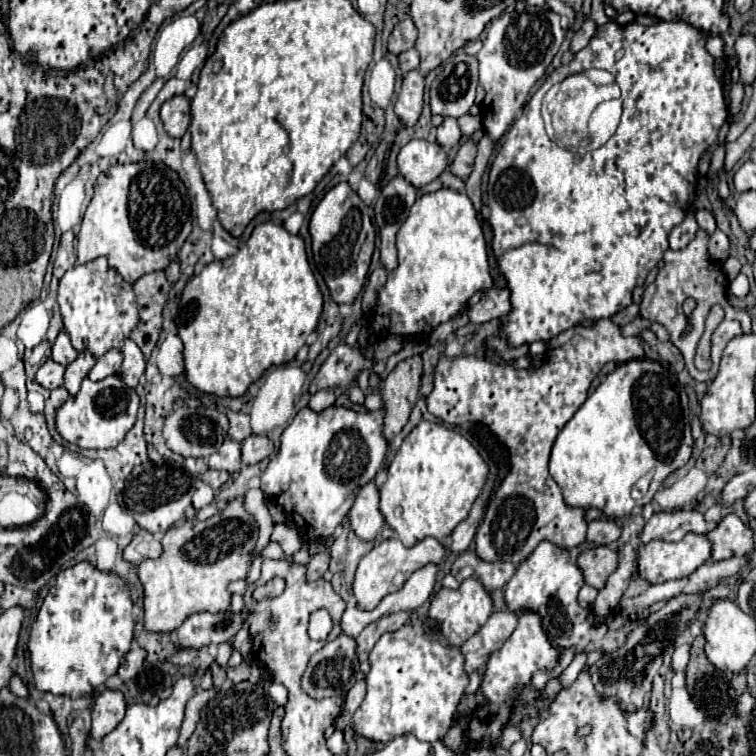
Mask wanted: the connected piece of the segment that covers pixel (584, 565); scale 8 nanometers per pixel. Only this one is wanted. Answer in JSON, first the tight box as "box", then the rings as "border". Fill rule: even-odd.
{"box":[578,547,618,589],"border":[[[612,547],[584,549],[578,557],[578,567],[584,573],[584,581],[596,589],[602,589],[608,577],[618,567],[618,553]]]}

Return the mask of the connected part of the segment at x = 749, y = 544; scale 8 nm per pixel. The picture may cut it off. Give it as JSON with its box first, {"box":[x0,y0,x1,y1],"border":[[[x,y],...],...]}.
{"box":[706,513,754,561],"border":[[[728,513],[706,537],[712,541],[712,559],[716,561],[742,557],[754,549],[750,527],[746,527],[734,513]]]}

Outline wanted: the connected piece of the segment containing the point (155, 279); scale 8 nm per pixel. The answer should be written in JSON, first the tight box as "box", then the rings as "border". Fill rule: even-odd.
{"box":[130,271,170,359],"border":[[[154,271],[140,277],[132,287],[138,297],[140,325],[130,333],[130,339],[140,347],[144,359],[148,359],[162,333],[162,309],[168,303],[170,283],[164,271]]]}

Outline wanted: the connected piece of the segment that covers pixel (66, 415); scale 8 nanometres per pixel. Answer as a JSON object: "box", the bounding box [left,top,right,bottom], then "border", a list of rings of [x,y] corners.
{"box":[56,375,138,449],"border":[[[110,375],[102,381],[82,381],[82,389],[76,397],[70,397],[56,411],[56,427],[64,441],[78,445],[80,449],[110,449],[124,441],[126,433],[134,425],[138,411],[138,395],[132,387],[124,385],[118,375]]]}

